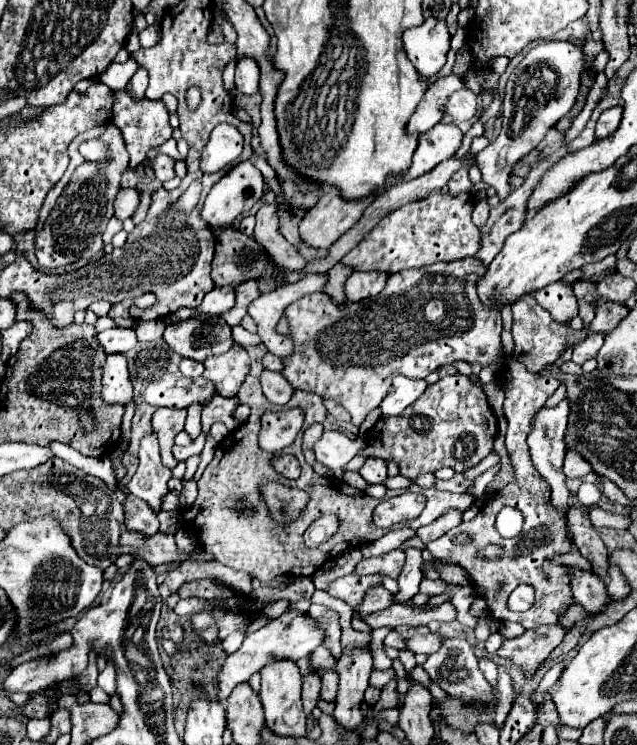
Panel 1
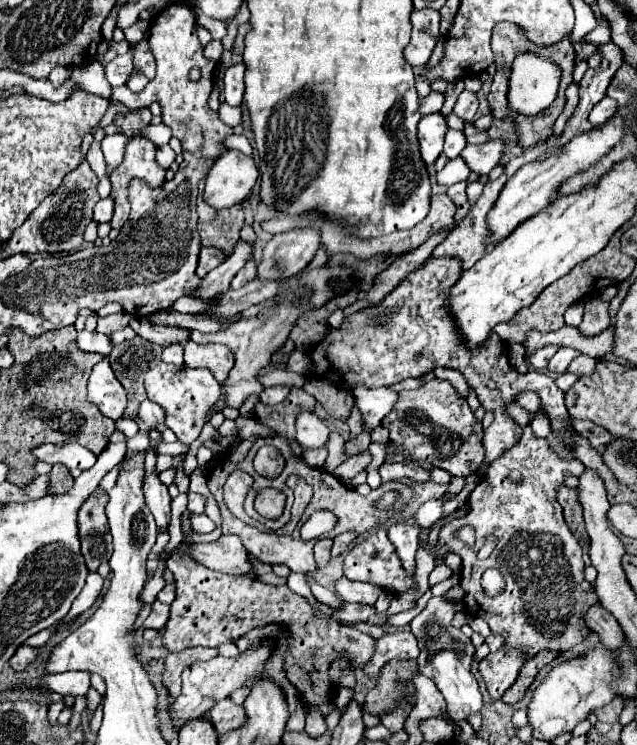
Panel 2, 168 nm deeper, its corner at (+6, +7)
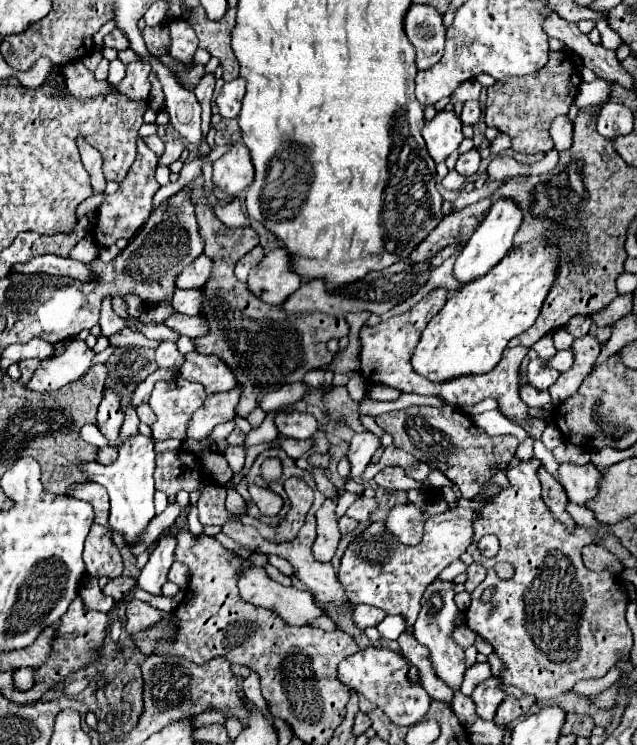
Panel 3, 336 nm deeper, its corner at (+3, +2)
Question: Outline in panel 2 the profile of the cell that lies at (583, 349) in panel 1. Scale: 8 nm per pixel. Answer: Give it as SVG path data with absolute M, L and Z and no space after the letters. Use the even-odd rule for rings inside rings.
M561 347L561 349L549 359L549 371L553 371L553 373L565 373L567 367L569 367L569 363L571 363L575 357L579 357L579 355L581 355L581 353L577 353L575 349Z

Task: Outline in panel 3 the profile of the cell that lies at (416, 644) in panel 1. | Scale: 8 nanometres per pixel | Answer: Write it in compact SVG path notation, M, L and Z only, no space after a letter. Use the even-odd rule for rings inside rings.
M366 648L356 652L354 656L348 656L338 666L338 678L342 684L346 684L350 690L362 694L368 702L376 704L386 712L386 716L398 724L398 726L414 726L418 724L428 708L432 698L420 684L412 684L408 680L408 662L402 654L384 650L384 648Z

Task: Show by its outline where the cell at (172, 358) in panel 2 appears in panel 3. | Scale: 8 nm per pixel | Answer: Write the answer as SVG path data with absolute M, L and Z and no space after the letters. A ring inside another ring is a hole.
M164 340L164 342L158 344L158 348L156 348L156 364L160 368L180 368L182 360L184 360L184 354L178 352L174 342Z

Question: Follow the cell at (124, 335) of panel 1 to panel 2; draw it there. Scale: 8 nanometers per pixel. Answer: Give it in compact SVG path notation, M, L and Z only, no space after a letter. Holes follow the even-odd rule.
M87 329L79 333L77 343L79 343L81 351L91 351L91 353L101 353L101 355L109 355L113 349L109 335L103 335L97 331L87 331Z

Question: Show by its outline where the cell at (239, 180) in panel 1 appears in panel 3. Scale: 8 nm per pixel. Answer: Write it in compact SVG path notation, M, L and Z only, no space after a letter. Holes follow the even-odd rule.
M232 144L232 148L214 162L214 182L234 196L248 188L254 180L254 166L250 162L248 148L244 144Z

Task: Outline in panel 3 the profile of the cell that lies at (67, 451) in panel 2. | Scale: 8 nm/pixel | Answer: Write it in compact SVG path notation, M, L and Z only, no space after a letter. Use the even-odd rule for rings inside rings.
M134 434L128 442L118 450L118 458L110 466L100 466L96 462L88 462L82 466L84 474L90 476L92 482L102 484L110 496L110 526L118 530L126 544L132 548L136 538L144 532L148 522L154 518L154 440L142 434Z

